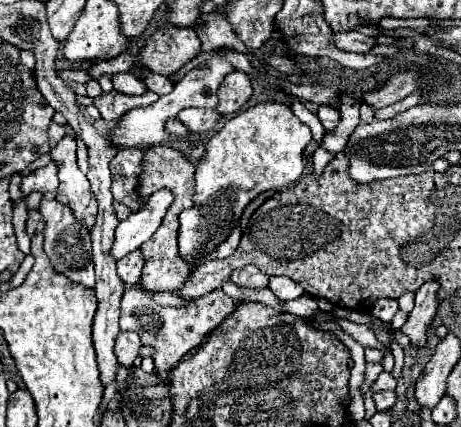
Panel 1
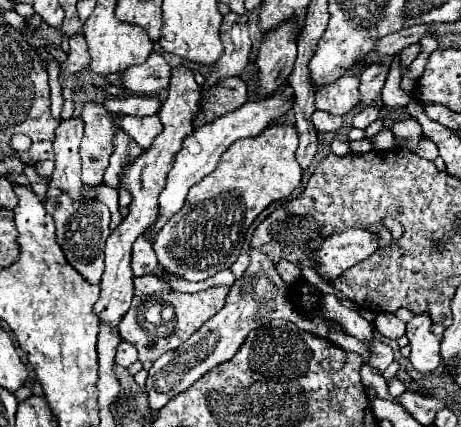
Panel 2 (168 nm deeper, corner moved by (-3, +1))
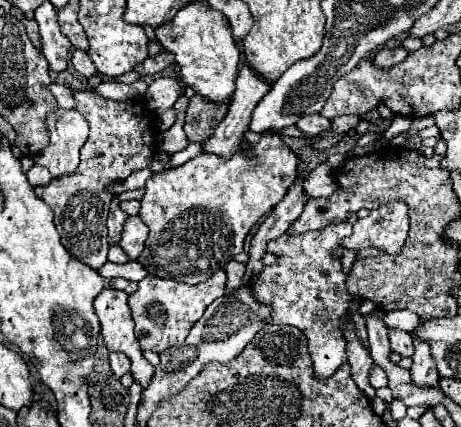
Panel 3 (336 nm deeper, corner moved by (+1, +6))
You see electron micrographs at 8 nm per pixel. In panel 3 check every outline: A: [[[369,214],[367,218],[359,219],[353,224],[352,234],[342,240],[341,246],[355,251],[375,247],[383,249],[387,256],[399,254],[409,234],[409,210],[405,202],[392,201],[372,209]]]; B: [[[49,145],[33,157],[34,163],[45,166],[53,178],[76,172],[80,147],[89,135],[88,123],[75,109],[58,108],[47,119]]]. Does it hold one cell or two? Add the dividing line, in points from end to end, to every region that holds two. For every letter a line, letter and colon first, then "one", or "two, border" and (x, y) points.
A: one
B: one

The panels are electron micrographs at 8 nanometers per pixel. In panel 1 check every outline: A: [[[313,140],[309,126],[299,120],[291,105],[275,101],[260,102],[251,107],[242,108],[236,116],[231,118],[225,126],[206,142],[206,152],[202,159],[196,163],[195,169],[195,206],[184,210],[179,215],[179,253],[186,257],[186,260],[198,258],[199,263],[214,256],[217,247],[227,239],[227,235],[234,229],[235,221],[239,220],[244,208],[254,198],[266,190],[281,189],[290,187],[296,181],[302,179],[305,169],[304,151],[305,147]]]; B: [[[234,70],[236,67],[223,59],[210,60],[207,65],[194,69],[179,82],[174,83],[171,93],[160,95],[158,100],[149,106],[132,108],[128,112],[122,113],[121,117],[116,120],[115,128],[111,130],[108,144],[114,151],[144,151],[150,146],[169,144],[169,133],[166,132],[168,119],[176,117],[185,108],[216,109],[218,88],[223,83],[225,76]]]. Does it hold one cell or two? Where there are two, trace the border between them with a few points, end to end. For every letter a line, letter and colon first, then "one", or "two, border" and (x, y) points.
A: one
B: one

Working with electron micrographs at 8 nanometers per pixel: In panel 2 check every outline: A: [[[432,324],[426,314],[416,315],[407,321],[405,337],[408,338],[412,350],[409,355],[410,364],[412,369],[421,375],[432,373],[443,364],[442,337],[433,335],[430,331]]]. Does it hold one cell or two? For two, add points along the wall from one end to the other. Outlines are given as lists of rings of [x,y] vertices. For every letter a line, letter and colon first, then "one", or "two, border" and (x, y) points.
A: one

